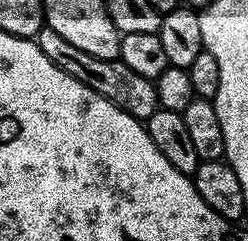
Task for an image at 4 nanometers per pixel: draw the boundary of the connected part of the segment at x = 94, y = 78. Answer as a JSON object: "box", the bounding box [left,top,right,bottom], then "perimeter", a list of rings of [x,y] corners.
{"box":[35,25,160,121],"perimeter":[[[46,25],[37,33],[35,41],[42,49],[42,53],[46,53],[46,57],[50,57],[50,61],[54,61],[58,69],[62,69],[62,73],[70,73],[70,77],[82,81],[82,85],[90,85],[94,93],[102,93],[102,97],[114,101],[114,105],[118,105],[134,118],[146,121],[155,111],[160,110],[155,82],[142,77],[139,73],[134,73],[134,69],[127,67],[119,58],[102,61],[90,53],[85,53],[83,49],[70,45],[66,37],[58,37],[58,33],[54,33],[54,29]]]}

